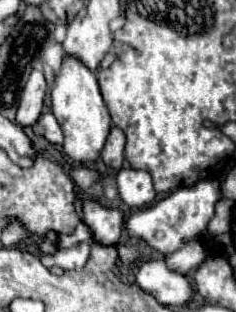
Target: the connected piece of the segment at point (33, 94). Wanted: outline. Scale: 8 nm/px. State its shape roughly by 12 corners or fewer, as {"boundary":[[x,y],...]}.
{"boundary":[[34,70],[24,86],[16,120],[32,126],[44,108],[46,78]]}

